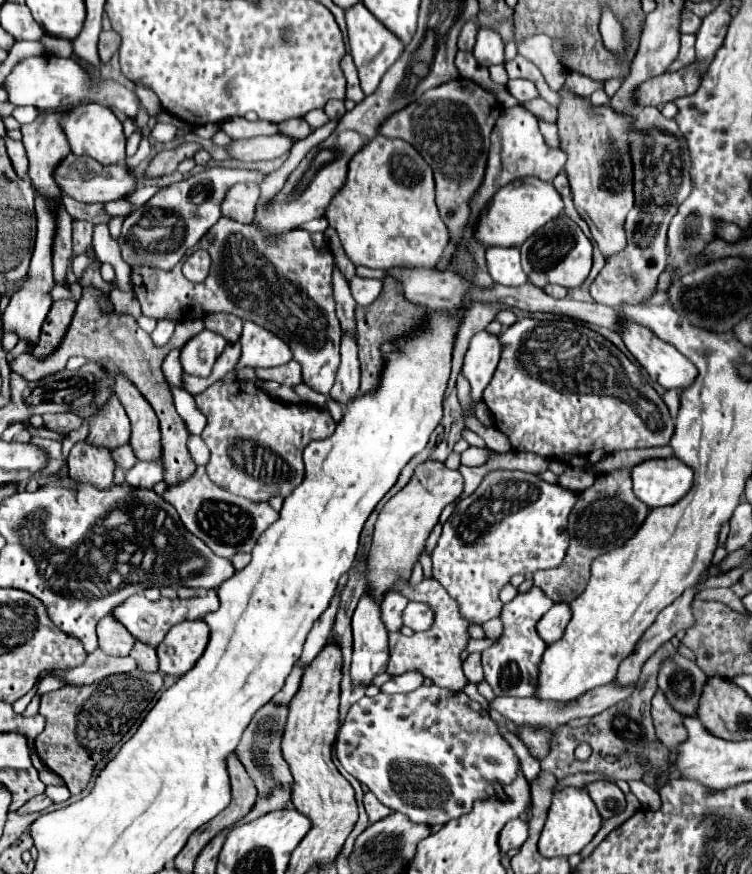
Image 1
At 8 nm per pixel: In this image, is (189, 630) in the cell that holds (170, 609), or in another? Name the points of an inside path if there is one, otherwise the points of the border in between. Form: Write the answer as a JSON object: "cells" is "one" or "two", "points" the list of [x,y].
{"cells":"two","points":[[156,648],[171,630],[171,627],[183,621],[205,620]]}

